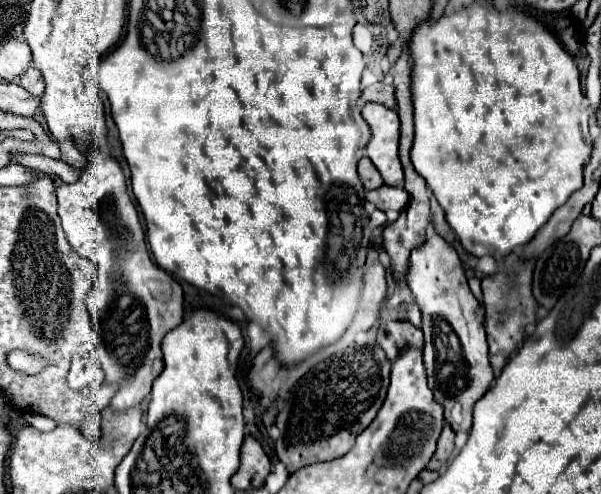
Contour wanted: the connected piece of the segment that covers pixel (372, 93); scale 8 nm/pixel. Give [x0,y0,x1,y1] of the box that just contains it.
[360,83,396,107]

